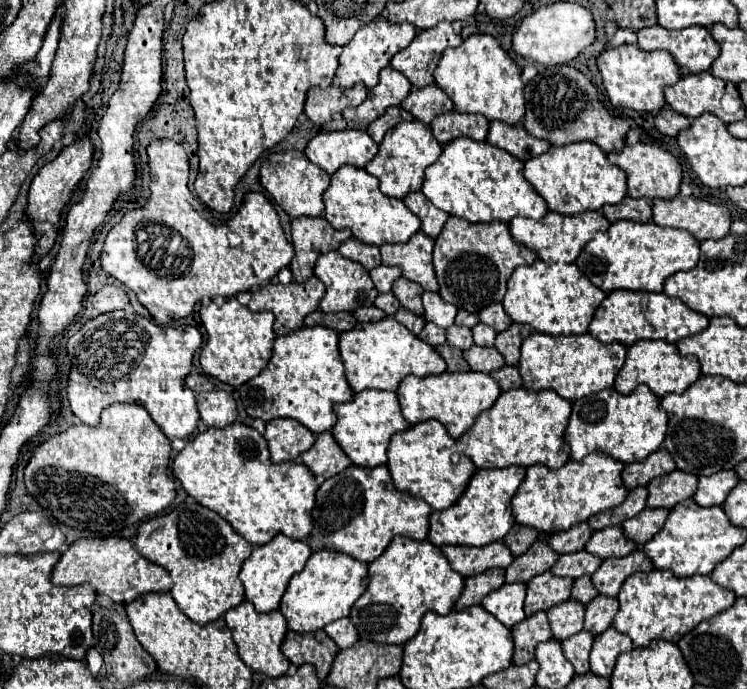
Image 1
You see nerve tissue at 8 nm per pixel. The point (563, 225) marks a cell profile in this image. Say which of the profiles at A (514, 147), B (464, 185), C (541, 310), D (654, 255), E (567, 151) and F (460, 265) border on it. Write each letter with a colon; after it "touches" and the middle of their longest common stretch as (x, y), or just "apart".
A: apart
B: touches (529, 217)
C: touches (554, 262)
D: touches (591, 240)
E: touches (575, 213)
F: touches (520, 242)

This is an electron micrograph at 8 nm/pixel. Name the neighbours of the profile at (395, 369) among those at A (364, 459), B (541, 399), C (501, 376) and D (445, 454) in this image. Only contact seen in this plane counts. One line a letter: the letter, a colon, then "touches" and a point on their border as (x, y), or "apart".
A: touches (376, 389)
B: apart
C: apart
D: apart

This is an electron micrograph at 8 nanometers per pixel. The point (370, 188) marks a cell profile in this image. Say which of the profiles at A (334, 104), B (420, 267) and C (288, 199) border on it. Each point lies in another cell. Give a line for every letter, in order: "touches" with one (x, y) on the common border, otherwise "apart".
A: apart
B: touches (400, 243)
C: touches (322, 196)

